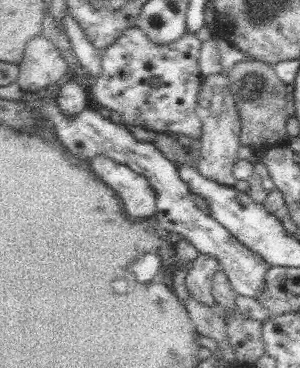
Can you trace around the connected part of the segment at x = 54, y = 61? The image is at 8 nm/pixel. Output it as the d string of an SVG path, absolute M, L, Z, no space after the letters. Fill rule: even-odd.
M41 35L27 43L25 57L18 67L20 71L16 82L29 93L63 82L70 72L67 60L53 42Z

